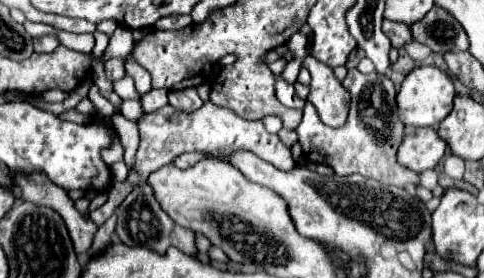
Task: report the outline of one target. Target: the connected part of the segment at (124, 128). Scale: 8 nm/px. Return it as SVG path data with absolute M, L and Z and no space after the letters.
M115 114L111 118L111 122L113 122L113 128L117 128L117 132L119 132L119 138L121 138L121 144L123 144L123 150L125 150L125 154L123 154L125 164L131 170L133 164L135 164L135 152L137 152L137 146L139 146L137 122L127 120L123 114Z

